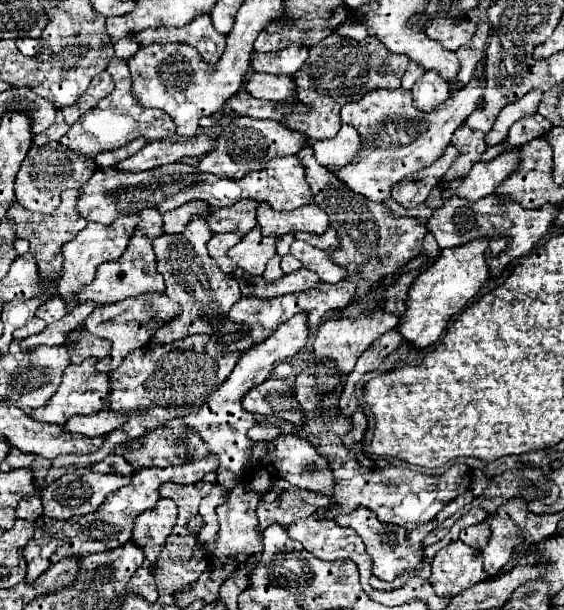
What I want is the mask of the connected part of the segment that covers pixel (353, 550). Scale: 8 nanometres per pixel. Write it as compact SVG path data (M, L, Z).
M306 518L306 520L296 520L294 524L288 526L288 536L296 542L300 542L310 554L314 554L320 560L342 560L342 558L350 558L356 562L358 570L360 570L360 580L362 586L368 584L368 578L372 576L372 560L364 550L364 544L360 540L360 536L352 530L352 528L342 528L338 526L334 520L320 520L320 518Z

